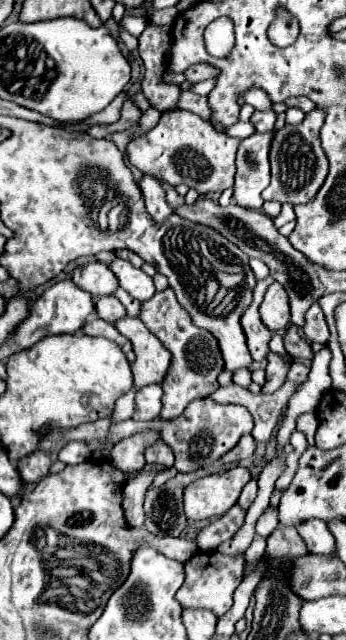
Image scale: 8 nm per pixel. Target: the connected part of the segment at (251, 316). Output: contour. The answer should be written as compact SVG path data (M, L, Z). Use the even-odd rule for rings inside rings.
M265 278L259 280L255 286L255 294L253 294L253 304L245 310L245 316L241 318L241 326L245 328L247 334L247 344L251 350L253 360L263 362L269 354L269 340L271 340L271 330L265 328L265 324L259 318L259 304L261 304L261 296L265 294L265 288L273 282L273 278Z

